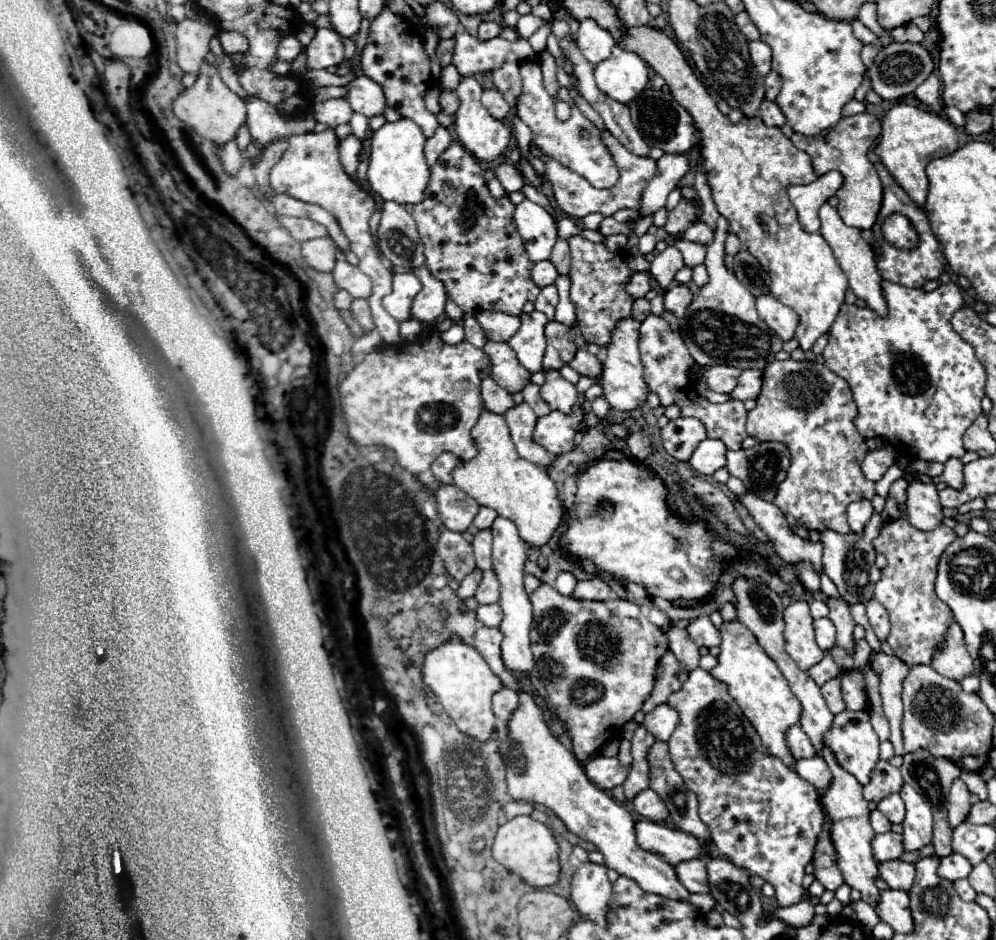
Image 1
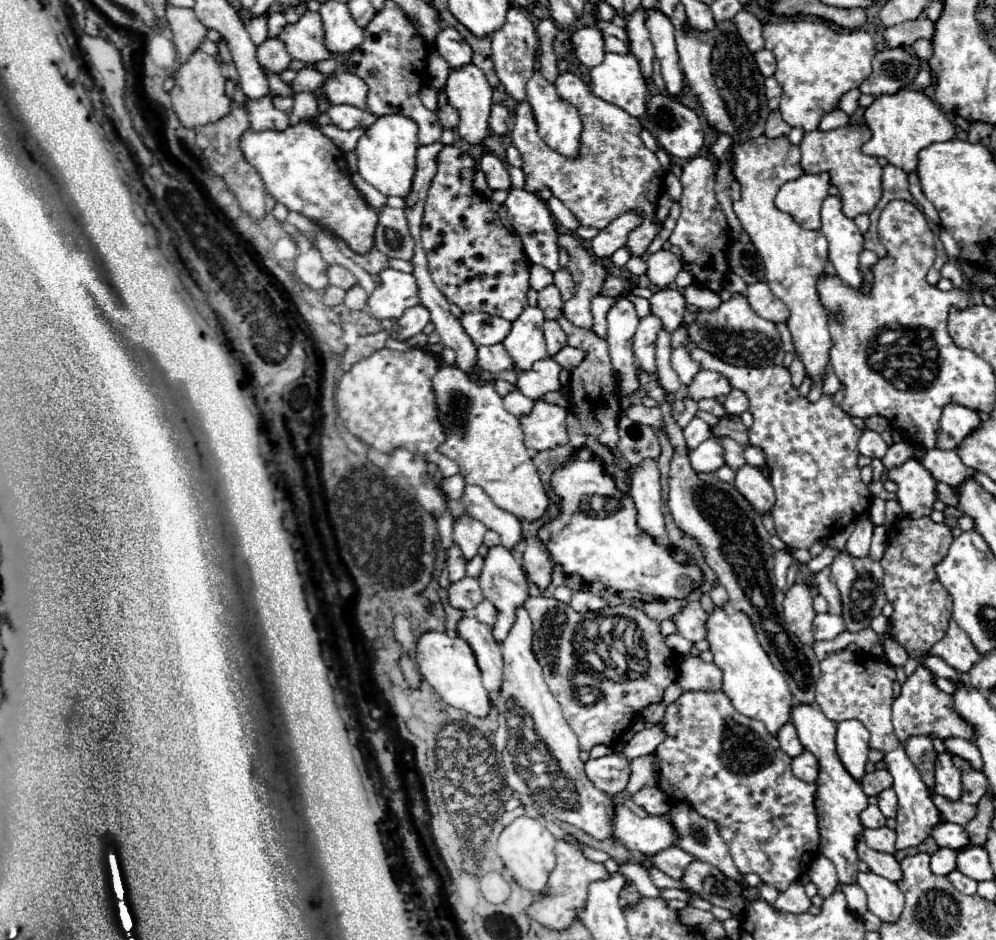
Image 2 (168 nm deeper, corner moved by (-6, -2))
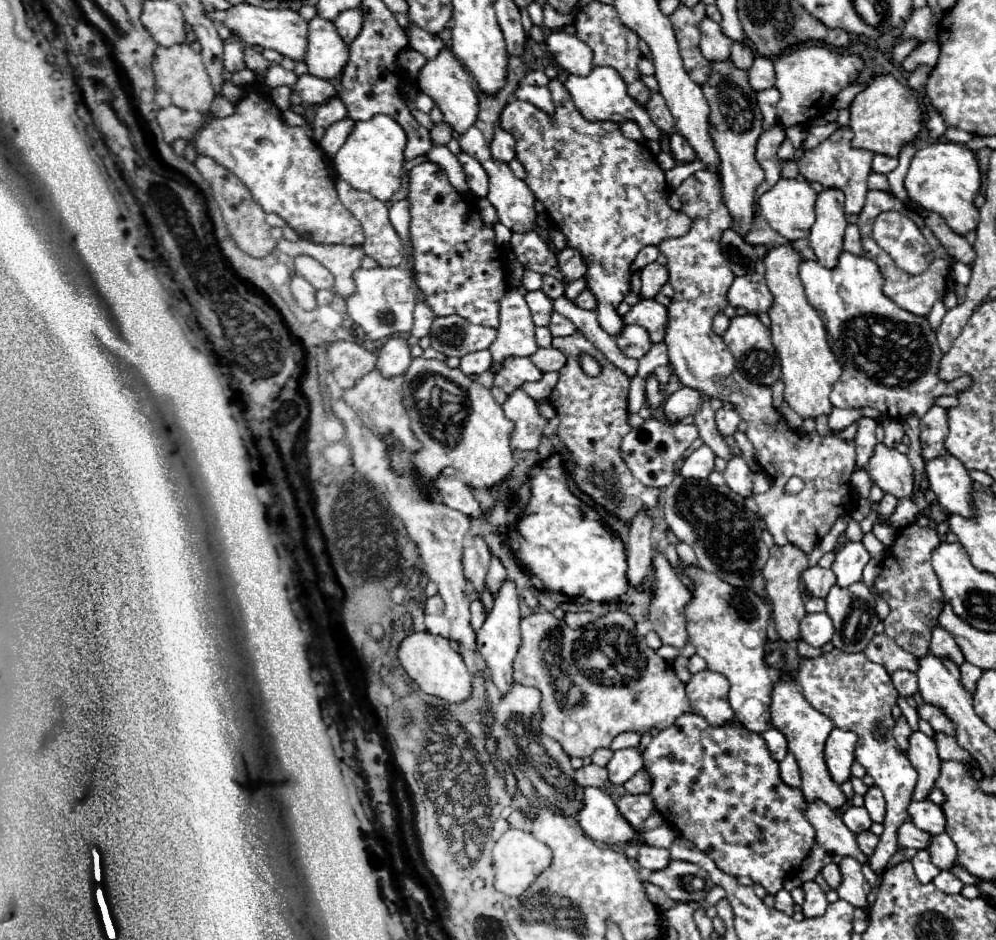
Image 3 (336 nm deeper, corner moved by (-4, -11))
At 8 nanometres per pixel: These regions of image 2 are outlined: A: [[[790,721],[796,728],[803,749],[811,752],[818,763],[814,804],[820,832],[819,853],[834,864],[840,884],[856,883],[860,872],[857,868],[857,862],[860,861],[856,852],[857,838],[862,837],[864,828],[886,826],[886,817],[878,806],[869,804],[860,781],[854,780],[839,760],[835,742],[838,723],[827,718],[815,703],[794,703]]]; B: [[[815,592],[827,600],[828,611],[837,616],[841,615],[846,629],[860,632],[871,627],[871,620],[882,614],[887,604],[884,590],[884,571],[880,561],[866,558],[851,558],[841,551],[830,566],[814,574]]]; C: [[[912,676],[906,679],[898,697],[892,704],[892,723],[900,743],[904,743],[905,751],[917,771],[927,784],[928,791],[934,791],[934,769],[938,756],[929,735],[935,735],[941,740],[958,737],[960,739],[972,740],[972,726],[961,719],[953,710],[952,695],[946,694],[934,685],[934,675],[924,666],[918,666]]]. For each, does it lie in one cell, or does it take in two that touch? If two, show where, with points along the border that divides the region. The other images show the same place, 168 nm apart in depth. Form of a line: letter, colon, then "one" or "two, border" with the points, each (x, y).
A: two, border (870, 805), (858, 815), (858, 819), (864, 827)
B: two, border (830, 566), (830, 574), (839, 593), (841, 614)
C: two, border (928, 736), (924, 734), (912, 735), (906, 743)

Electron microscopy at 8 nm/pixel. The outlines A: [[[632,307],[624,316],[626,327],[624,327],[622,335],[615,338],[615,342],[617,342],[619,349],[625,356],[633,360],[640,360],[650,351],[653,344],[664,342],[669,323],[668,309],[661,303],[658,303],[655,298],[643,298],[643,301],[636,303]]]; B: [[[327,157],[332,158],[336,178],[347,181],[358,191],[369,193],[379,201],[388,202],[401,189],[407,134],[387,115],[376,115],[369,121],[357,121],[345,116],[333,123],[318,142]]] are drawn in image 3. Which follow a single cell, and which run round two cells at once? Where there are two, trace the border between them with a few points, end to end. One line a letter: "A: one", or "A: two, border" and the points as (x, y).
A: two, border (626, 325), (638, 324), (643, 327), (648, 332), (653, 343)
B: two, border (356, 122), (345, 140), (333, 157)

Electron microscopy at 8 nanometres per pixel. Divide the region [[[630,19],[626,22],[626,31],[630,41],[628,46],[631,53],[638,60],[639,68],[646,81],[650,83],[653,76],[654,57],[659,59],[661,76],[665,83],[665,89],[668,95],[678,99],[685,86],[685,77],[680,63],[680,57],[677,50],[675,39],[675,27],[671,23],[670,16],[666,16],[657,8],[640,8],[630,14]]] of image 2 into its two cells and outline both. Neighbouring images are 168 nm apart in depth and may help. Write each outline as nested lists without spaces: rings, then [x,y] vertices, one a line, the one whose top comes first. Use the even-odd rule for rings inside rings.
[[[643,8],[630,14],[626,22],[626,31],[630,41],[628,46],[631,53],[638,60],[639,68],[646,81],[650,83],[653,76],[654,46],[650,39],[649,31],[645,26],[645,11]]]
[[[645,8],[645,26],[654,46],[654,57],[659,59],[661,76],[668,95],[678,99],[685,86],[685,77],[680,63],[675,39],[675,27],[670,16],[657,8]]]

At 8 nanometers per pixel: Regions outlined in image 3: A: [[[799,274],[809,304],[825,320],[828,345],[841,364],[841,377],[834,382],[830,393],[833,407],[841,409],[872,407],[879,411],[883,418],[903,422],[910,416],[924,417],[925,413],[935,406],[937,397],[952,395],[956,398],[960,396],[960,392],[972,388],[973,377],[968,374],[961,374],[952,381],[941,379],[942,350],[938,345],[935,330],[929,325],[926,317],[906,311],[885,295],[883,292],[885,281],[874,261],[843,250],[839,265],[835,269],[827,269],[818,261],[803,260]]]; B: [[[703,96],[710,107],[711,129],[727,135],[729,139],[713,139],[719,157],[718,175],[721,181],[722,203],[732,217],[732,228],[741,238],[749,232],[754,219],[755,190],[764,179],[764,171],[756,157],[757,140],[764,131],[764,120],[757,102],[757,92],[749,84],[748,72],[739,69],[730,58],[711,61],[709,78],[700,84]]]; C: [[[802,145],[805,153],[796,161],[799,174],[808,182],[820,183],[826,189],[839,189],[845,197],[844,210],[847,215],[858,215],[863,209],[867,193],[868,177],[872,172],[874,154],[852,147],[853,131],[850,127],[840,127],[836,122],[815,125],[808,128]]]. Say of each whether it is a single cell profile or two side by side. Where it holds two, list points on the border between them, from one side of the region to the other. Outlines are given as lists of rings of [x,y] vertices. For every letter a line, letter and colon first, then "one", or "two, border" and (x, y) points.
A: one
B: one
C: two, border (840, 128), (837, 128), (815, 146), (805, 150)

